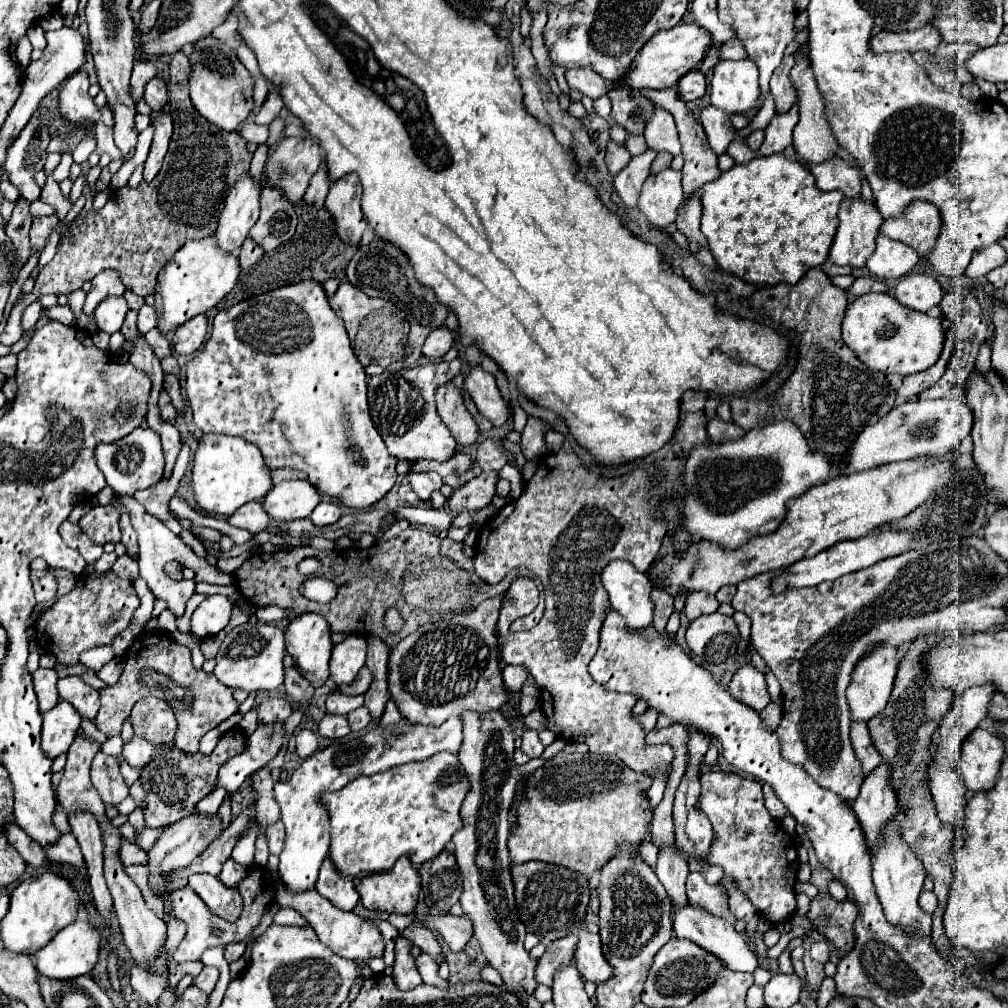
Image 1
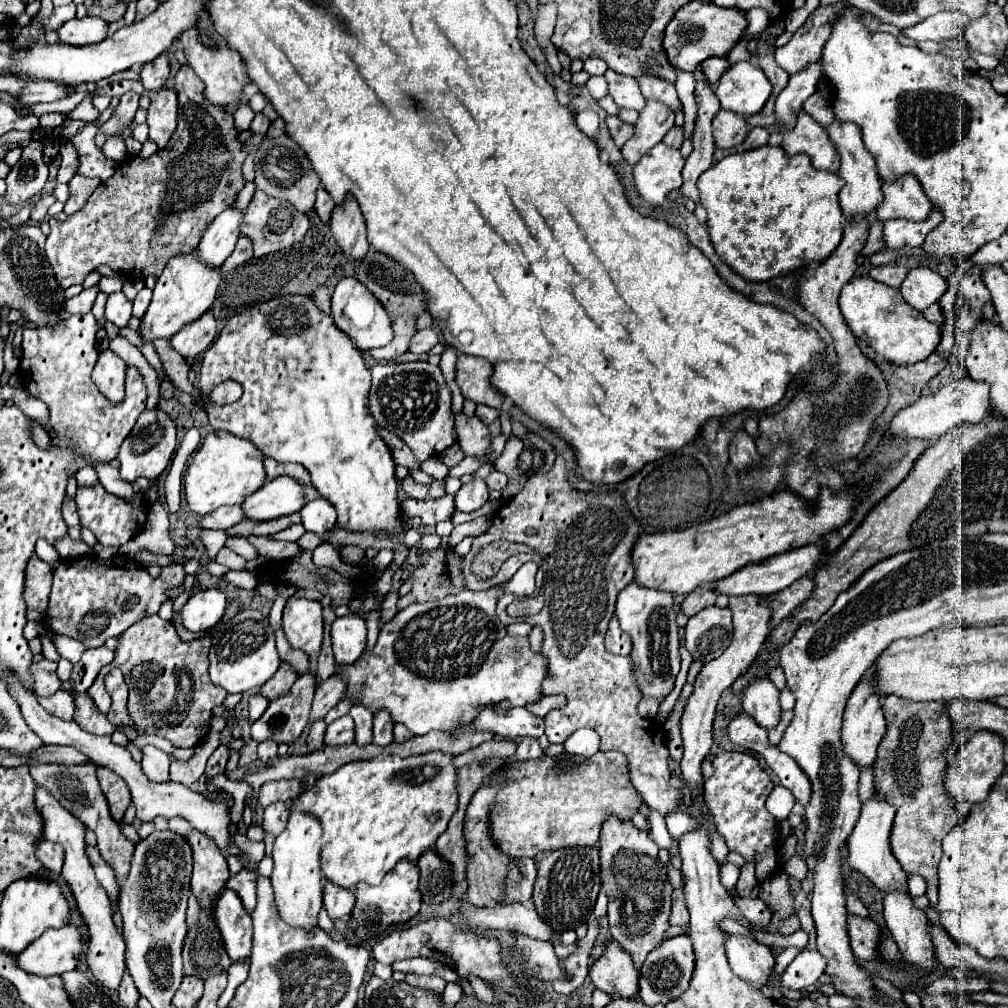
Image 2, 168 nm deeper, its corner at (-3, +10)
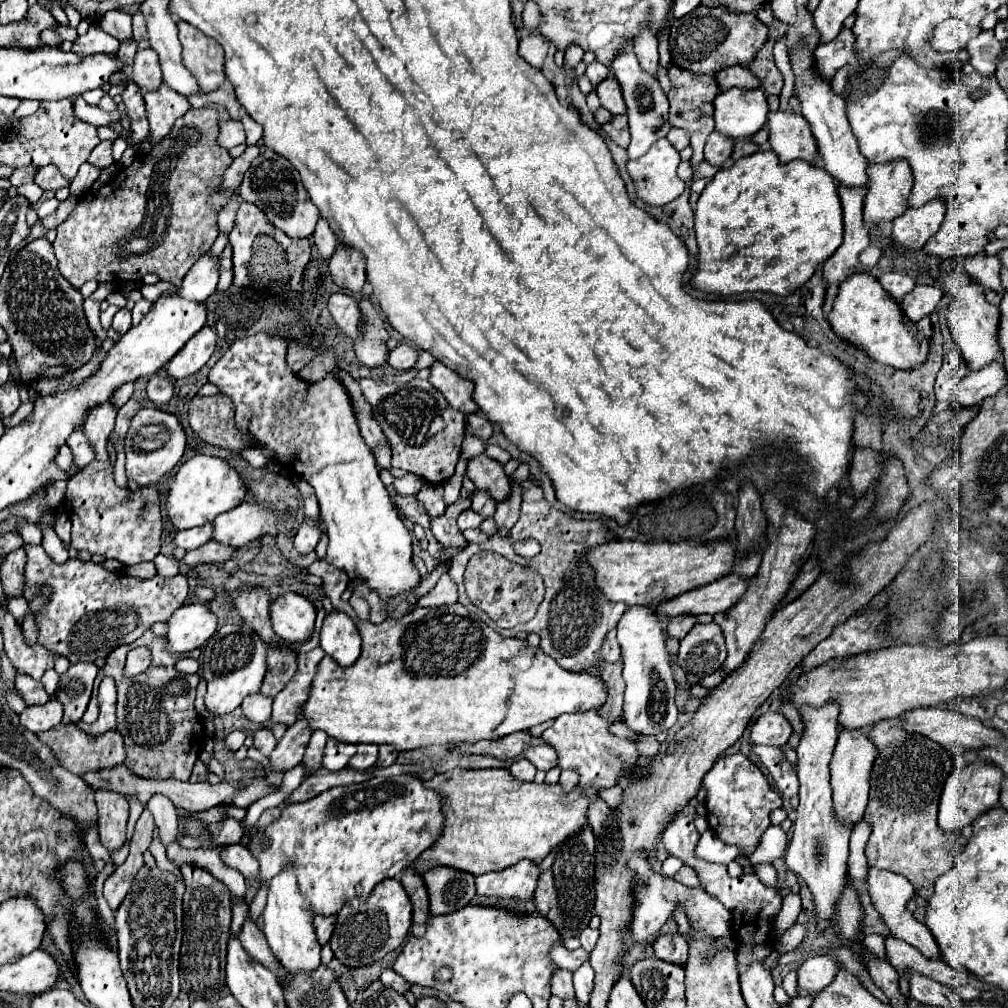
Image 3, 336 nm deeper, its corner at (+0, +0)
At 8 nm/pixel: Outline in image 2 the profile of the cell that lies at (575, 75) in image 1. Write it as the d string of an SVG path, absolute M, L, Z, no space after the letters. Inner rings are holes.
M590 57L590 59L584 61L584 71L588 75L604 75L606 69L608 69L608 65L602 59L598 59L598 57Z

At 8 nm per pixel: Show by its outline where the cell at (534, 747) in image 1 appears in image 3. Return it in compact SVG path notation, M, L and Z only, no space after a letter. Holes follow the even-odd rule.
M517 759L513 765L511 765L511 775L517 779L517 781L533 781L537 769L533 767L533 763L529 763L529 759Z

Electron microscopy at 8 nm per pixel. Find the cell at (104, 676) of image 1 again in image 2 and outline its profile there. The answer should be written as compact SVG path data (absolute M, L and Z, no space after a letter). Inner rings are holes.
M106 645L96 647L96 649L88 649L84 653L84 657L74 665L72 671L72 689L74 691L88 691L88 687L94 683L96 675L100 673L102 667L110 665L114 661L114 651L110 651Z

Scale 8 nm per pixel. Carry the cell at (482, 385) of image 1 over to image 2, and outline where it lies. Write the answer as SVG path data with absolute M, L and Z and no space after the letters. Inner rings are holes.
M464 353L458 355L456 381L462 389L462 395L472 399L474 403L484 403L488 407L498 409L500 411L500 421L506 427L508 411L502 409L502 399L504 397L490 383L492 373L494 373L494 367L486 359L480 359L480 357L474 357L474 355L464 355Z

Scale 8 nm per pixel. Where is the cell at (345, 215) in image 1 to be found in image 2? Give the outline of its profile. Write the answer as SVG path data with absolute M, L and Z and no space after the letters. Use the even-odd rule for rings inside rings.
M352 193L346 195L346 199L334 207L330 217L330 231L340 245L340 249L354 261L360 261L368 251L368 239L366 239L366 221L362 217L362 211L352 197Z

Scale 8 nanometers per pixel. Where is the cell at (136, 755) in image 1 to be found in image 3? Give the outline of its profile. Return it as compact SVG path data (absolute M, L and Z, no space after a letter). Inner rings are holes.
M153 795L151 801L147 803L147 809L155 817L155 825L159 829L159 841L167 847L169 843L175 841L175 837L179 833L175 805L169 803L169 799L165 795Z

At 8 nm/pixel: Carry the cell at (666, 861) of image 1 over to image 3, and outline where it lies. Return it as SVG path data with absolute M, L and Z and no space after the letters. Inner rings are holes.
M677 933L677 935L665 935L661 937L655 945L655 957L663 959L667 963L677 963L681 967L685 967L685 959L689 957L689 947L687 941Z

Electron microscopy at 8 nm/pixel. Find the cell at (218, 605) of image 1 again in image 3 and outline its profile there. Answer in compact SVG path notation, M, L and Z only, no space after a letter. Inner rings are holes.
M201 603L179 607L167 621L167 651L183 655L201 647L217 627L217 617Z

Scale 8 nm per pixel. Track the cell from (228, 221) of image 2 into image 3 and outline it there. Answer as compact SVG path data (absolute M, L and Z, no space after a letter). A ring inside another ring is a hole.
M203 255L185 275L179 287L179 295L195 303L205 303L205 299L215 291L217 279L219 279L219 259Z

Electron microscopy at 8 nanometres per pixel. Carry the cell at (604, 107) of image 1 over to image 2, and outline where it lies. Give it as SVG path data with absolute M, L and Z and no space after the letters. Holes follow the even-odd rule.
M590 77L586 87L588 87L588 91L594 99L602 99L602 97L608 95L608 85L606 85L604 77Z

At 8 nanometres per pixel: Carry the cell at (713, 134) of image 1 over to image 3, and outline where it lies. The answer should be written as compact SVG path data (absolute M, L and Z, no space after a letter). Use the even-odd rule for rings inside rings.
M713 131L705 145L705 161L711 163L713 167L721 169L725 165L725 161L731 157L731 151L733 151L733 141L723 135L717 135Z

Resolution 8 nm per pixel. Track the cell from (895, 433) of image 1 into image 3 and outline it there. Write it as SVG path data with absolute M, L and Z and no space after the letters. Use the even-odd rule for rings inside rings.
M999 359L985 365L981 371L969 371L965 379L959 381L955 399L963 407L971 407L981 403L985 397L995 395L999 389L1007 385L1007 371Z

